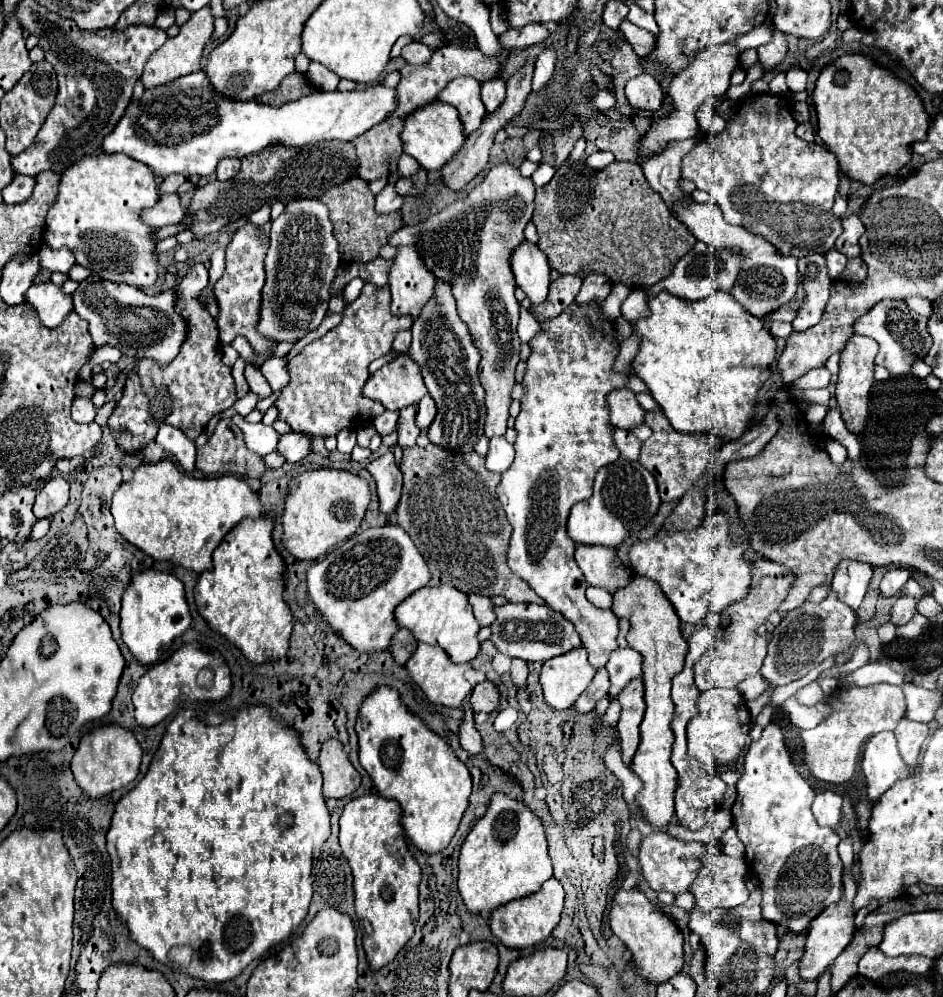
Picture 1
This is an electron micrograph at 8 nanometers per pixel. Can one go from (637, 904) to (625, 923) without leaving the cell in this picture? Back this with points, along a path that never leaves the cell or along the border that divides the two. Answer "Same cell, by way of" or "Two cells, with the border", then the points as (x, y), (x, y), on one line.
Same cell, by way of (631, 914)

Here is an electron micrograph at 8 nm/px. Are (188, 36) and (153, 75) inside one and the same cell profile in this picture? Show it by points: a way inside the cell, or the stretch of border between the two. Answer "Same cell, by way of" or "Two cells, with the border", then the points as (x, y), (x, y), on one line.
Same cell, by way of (154, 77)

